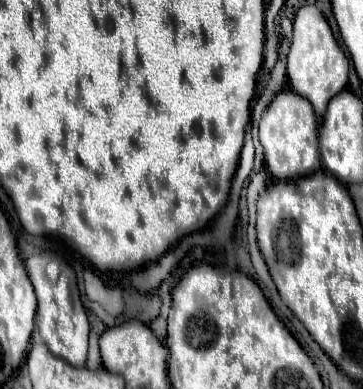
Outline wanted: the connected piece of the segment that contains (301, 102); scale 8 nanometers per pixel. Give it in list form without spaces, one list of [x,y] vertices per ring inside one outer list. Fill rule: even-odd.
[[[281,90],[265,110],[259,122],[259,140],[265,148],[267,170],[277,180],[297,180],[321,168],[315,112],[305,98],[299,98],[299,94],[291,90]]]

